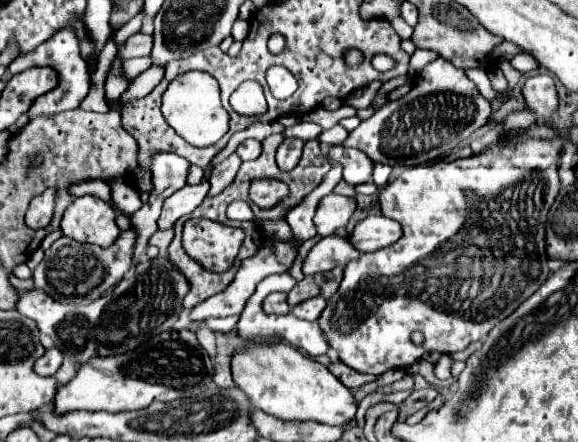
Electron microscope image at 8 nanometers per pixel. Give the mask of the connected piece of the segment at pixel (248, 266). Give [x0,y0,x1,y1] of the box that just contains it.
[192,237,298,321]

